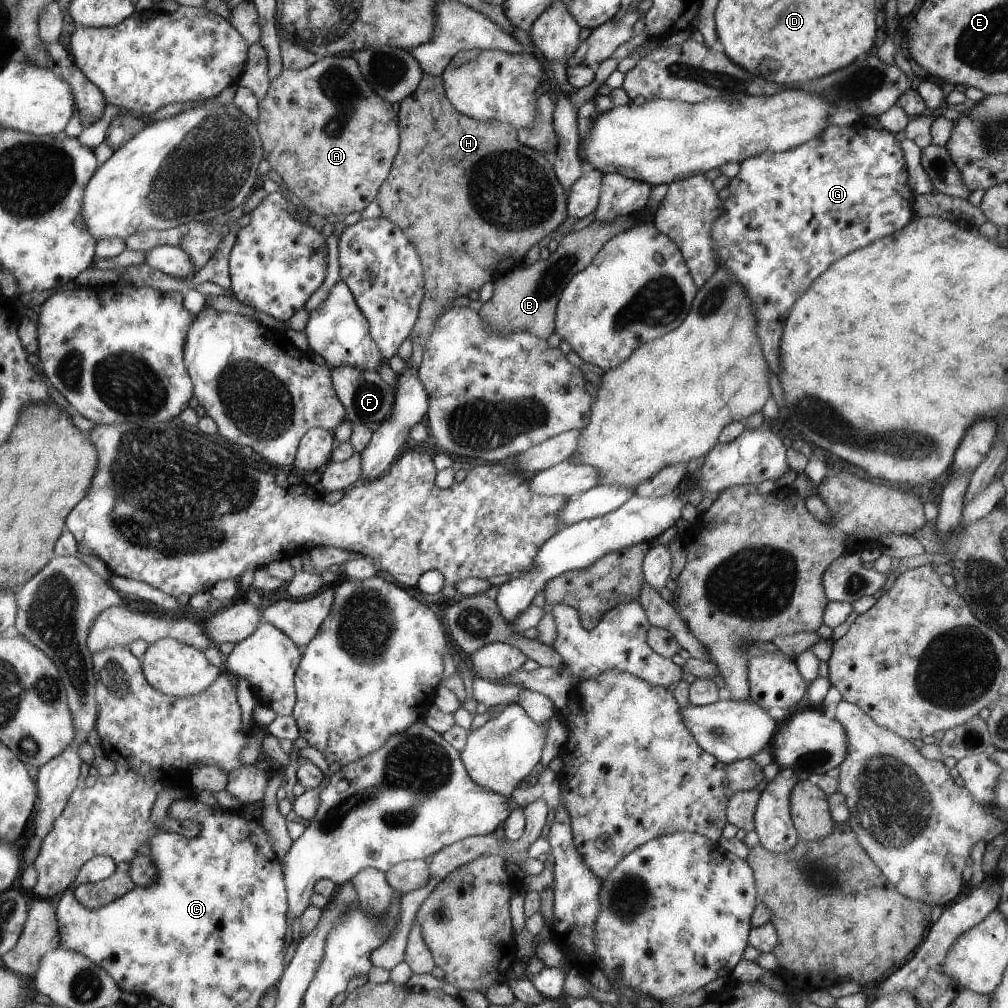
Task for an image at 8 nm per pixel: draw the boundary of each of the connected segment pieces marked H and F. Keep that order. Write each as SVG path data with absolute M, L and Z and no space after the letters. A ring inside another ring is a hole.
M424 73L421 78L421 84L418 85L416 92L406 97L400 103L400 111L398 113L401 122L401 150L398 153L398 162L394 163L394 174L390 175L390 182L386 182L386 186L381 186L380 192L377 194L376 200L381 206L381 215L391 220L408 234L412 244L416 247L417 253L420 255L425 278L424 301L421 304L418 318L414 323L413 329L409 334L411 339L417 338L417 342L424 347L428 344L429 336L438 322L439 316L443 315L450 307L450 304L459 296L470 294L473 290L480 290L490 281L495 281L504 276L508 271L522 266L525 254L539 243L544 236L555 232L559 226L566 220L568 216L568 196L562 182L558 178L556 170L553 166L552 159L535 148L524 146L518 138L518 129L510 123L500 122L496 119L486 119L481 121L468 115L463 115L457 109L445 93L445 81L441 75L431 75Z
M346 365L332 368L332 377L334 390L345 405L347 419L351 423L375 427L387 420L394 406L395 390L382 380L378 372Z

